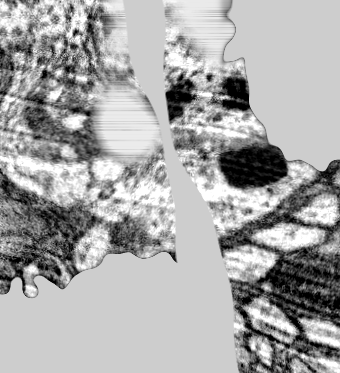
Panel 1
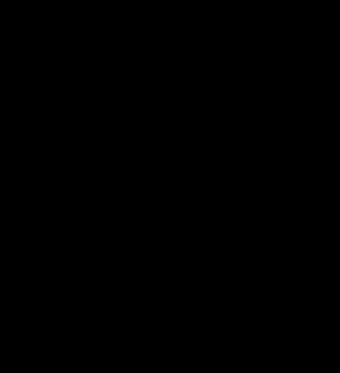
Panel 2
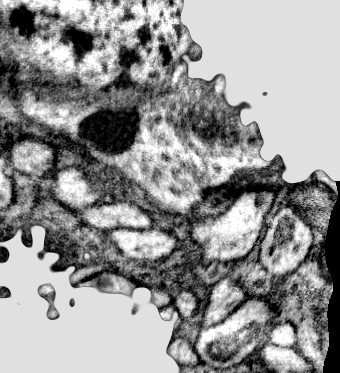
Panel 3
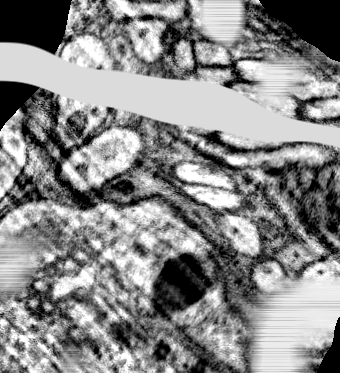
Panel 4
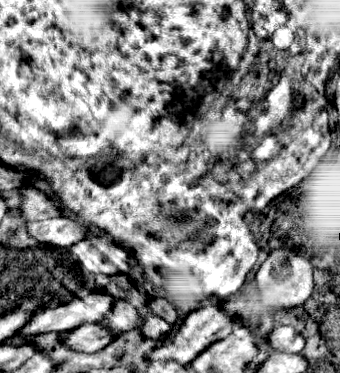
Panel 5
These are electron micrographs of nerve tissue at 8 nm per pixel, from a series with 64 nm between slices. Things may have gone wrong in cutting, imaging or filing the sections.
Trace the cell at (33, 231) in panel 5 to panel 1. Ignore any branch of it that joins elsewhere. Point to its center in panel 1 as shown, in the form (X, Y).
(287, 237)

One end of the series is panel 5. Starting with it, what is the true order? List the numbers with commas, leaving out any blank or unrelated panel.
5, 1, 3, 4

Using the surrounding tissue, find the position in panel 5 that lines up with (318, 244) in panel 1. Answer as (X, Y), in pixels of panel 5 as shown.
(47, 237)

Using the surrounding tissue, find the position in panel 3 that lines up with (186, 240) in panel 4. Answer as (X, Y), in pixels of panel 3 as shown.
(136, 152)

